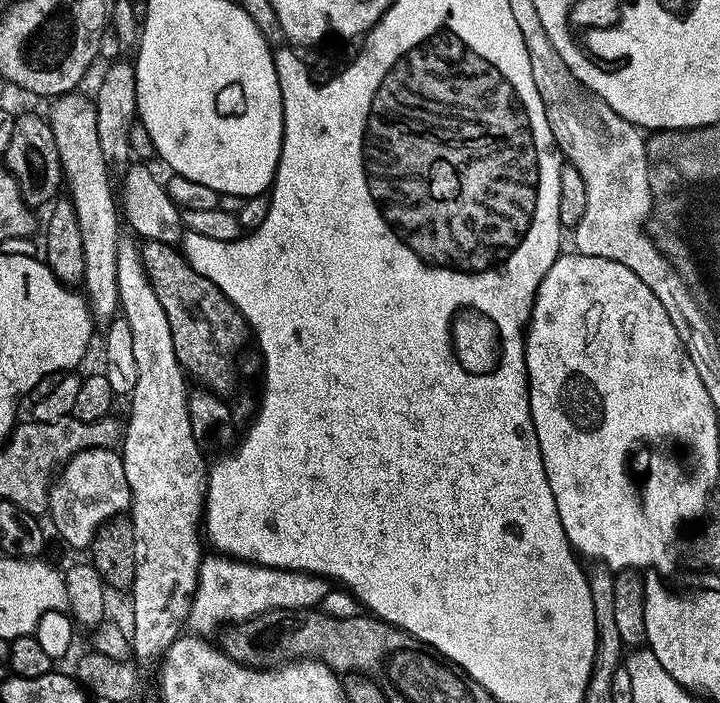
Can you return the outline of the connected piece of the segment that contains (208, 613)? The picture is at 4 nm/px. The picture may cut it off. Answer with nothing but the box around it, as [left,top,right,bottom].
[191,554,330,621]

